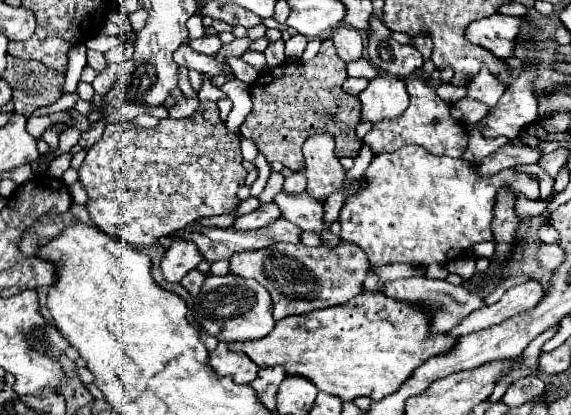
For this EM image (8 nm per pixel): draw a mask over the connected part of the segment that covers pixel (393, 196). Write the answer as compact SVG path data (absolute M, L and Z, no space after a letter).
M406 145L402 151L376 155L364 175L366 175L366 185L362 193L346 199L340 211L340 225L342 225L342 239L360 245L372 265L448 263L450 259L462 255L470 245L492 239L492 231L490 231L492 207L500 187L514 189L530 200L540 199L539 185L528 173L514 175L512 169L506 169L492 177L480 177L476 175L476 167L472 163L464 159L432 155L418 145Z

